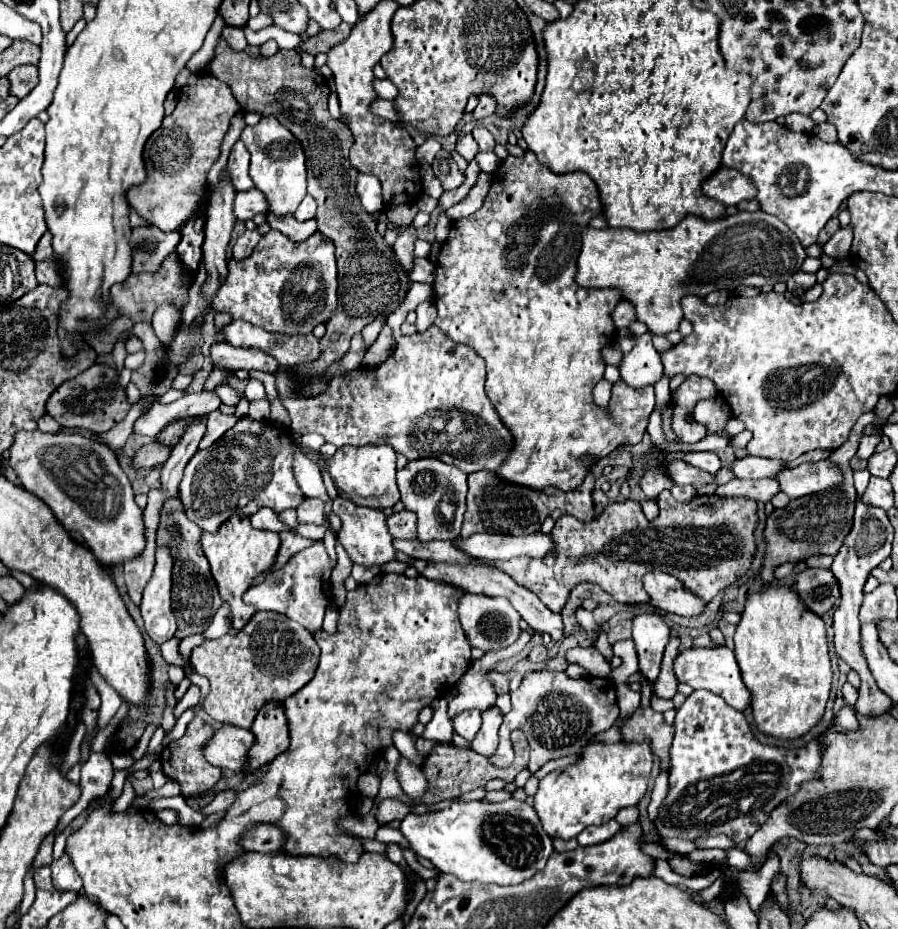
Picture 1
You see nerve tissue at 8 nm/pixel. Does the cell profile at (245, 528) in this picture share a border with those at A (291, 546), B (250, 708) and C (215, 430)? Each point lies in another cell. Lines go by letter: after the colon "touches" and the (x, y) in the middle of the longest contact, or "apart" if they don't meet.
A: touches (277, 551)
B: touches (248, 621)
C: apart

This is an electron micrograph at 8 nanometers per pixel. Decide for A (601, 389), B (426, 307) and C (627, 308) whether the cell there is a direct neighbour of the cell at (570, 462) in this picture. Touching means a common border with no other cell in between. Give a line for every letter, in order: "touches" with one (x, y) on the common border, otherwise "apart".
A: touches (609, 400)
B: touches (436, 311)
C: touches (611, 314)

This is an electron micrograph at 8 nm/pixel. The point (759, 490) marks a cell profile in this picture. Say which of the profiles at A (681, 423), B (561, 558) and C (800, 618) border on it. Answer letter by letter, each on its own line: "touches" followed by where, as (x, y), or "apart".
A: apart
B: touches (736, 497)
C: apart

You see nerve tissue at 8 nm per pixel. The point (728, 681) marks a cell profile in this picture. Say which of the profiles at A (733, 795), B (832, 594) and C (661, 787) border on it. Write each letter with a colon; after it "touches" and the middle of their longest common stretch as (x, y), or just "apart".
A: touches (721, 697)
B: apart
C: apart

